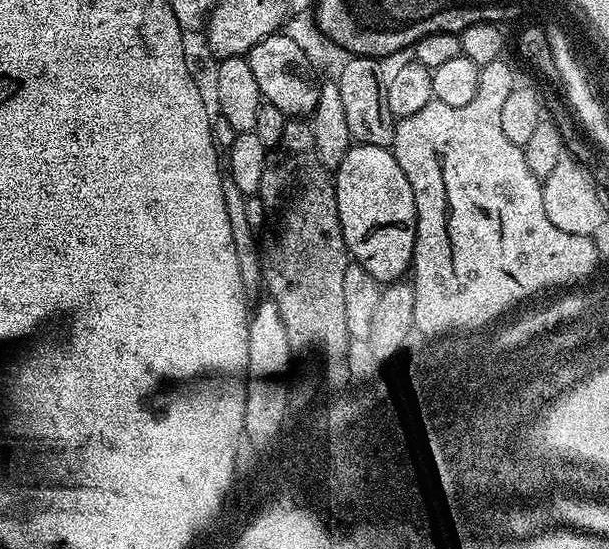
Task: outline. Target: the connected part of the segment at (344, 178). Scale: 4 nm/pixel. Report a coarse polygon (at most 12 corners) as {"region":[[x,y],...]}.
{"region":[[350,145],[335,172],[343,240],[379,284],[406,277],[411,184],[392,149]]}

